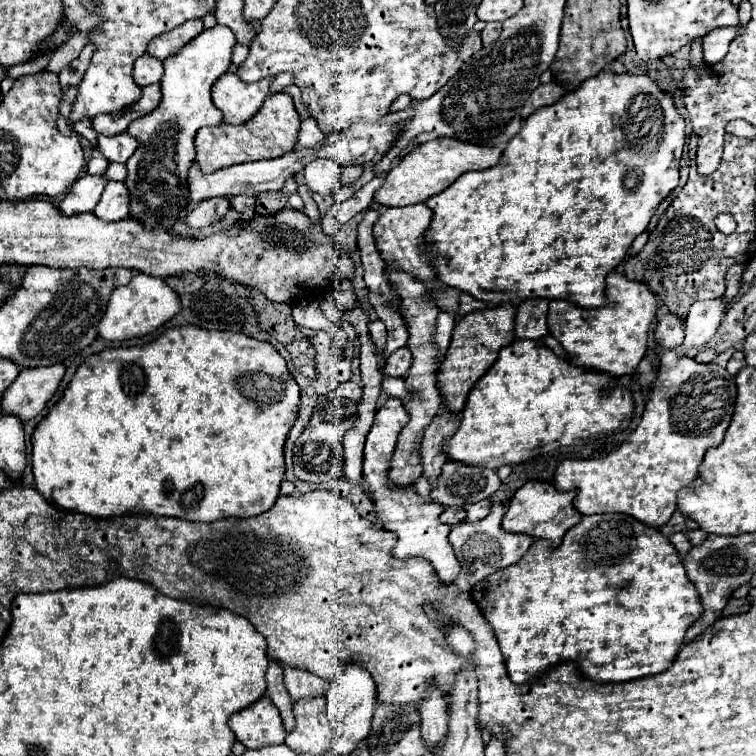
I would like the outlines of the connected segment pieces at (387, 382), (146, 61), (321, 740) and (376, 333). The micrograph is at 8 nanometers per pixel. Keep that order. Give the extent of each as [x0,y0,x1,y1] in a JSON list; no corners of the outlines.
[[380,377,412,399],[132,55,164,87],[286,697,332,755],[368,321,386,347]]

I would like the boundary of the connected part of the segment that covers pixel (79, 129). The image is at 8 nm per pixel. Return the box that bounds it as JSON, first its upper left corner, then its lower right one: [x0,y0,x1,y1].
[72,119,96,143]

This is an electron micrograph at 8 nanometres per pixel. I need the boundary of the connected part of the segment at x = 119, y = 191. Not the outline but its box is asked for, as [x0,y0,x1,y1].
[94,181,130,221]

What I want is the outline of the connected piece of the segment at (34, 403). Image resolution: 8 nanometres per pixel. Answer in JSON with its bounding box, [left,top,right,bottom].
[2,363,66,421]

